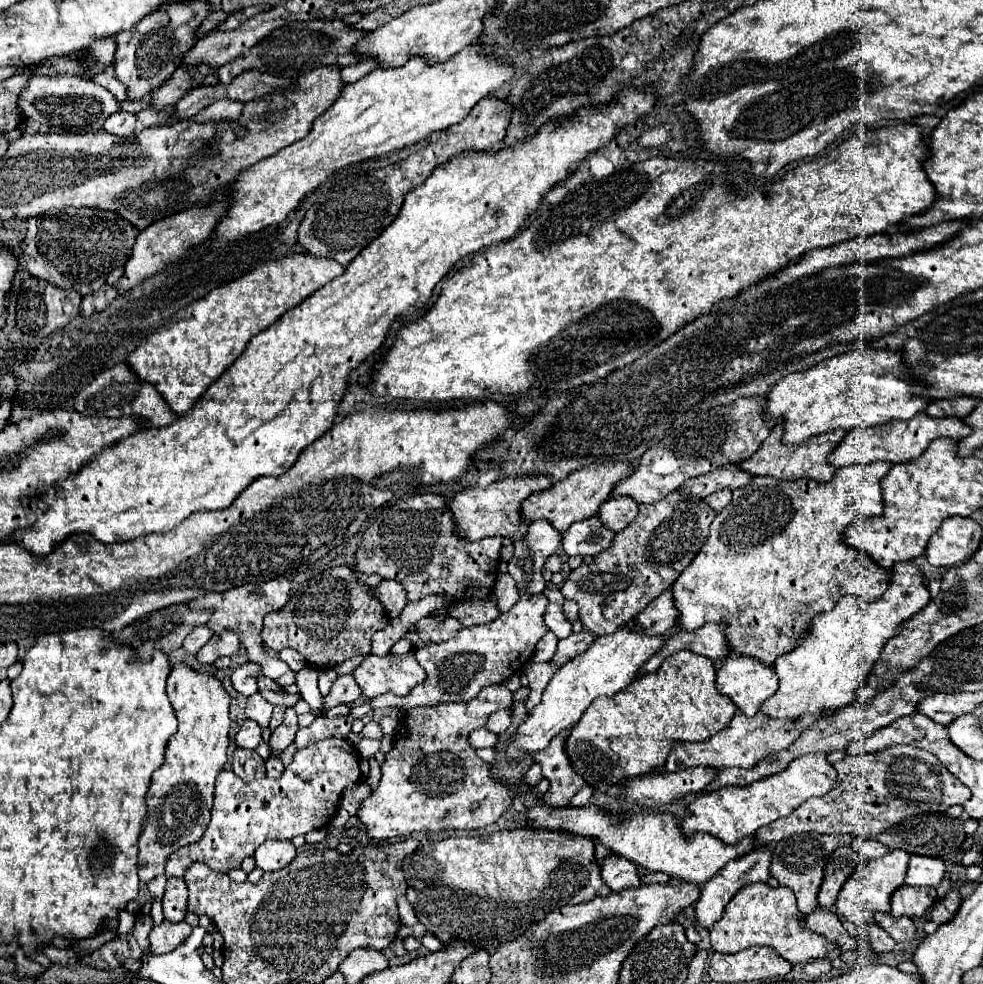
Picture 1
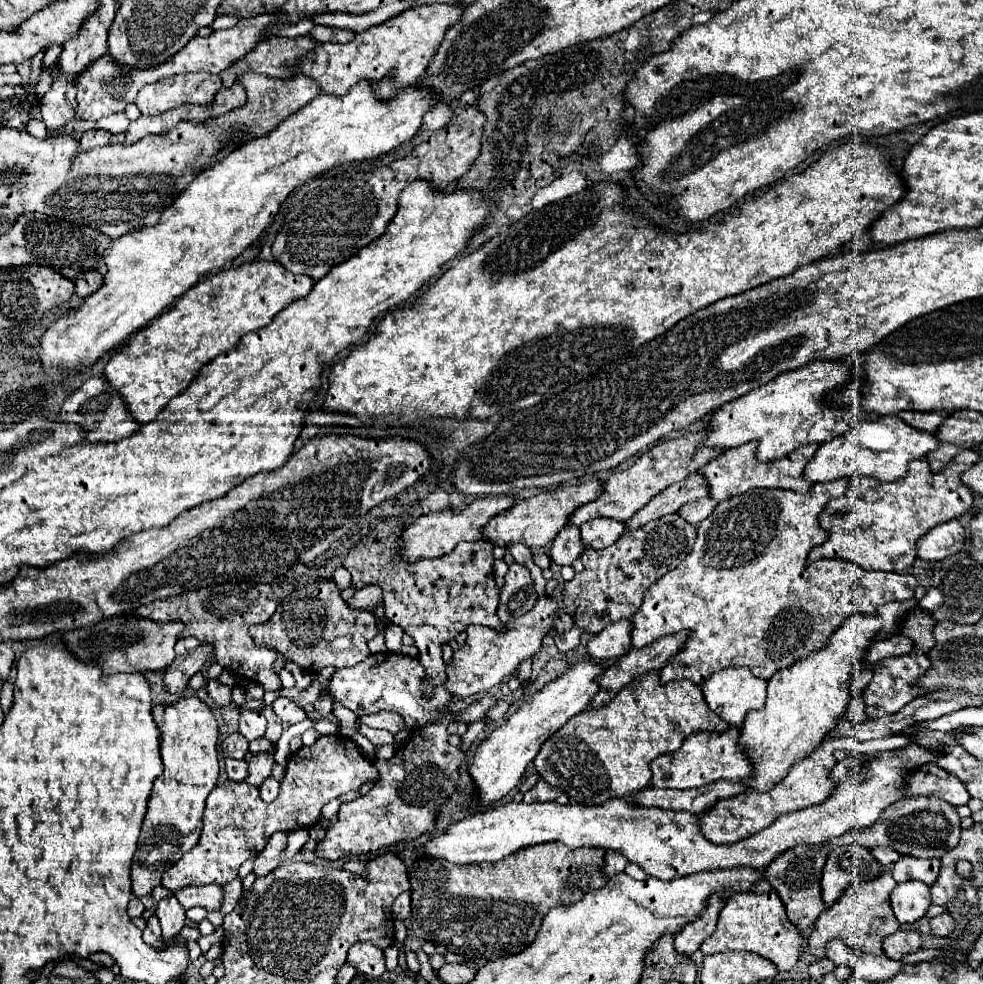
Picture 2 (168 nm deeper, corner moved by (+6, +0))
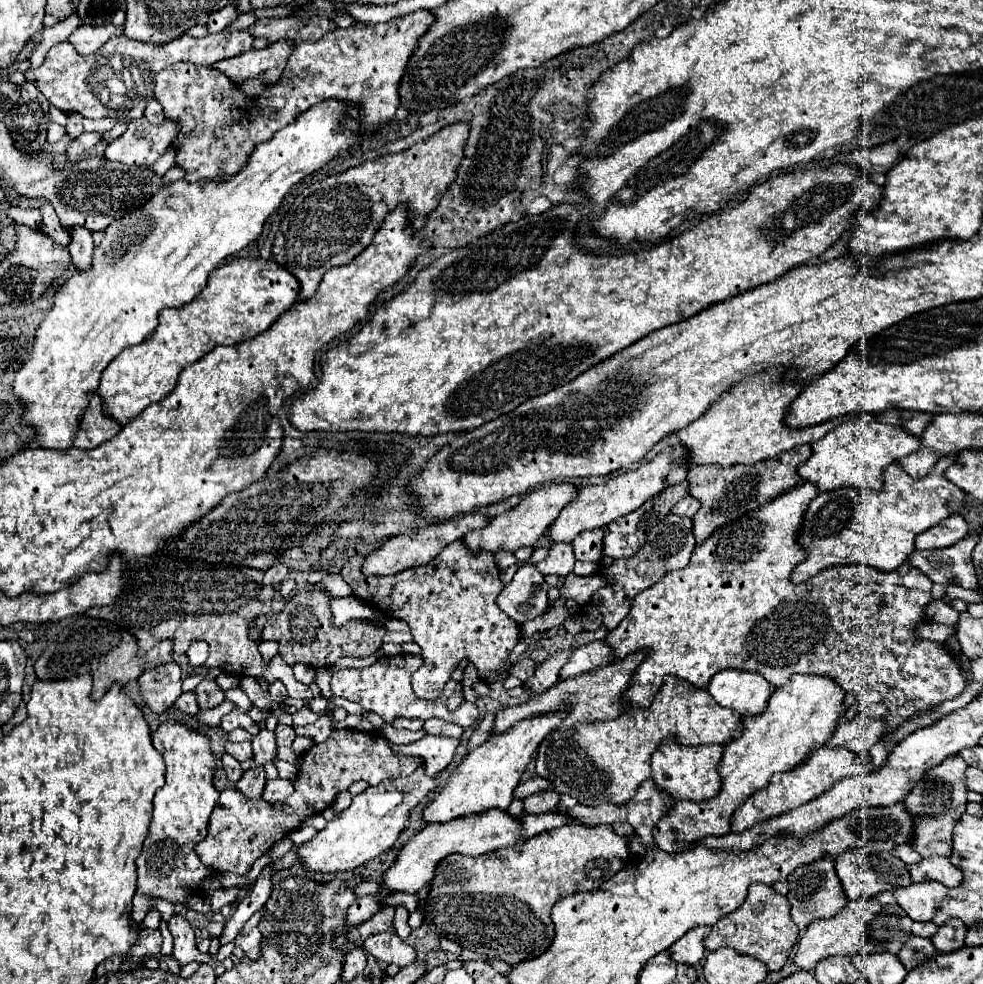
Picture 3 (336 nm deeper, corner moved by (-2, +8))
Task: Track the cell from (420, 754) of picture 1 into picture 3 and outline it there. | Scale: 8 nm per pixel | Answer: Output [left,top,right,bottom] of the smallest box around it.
[299,763,441,871]

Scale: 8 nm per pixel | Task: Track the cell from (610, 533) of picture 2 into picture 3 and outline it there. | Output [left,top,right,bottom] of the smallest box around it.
[573,529,607,561]

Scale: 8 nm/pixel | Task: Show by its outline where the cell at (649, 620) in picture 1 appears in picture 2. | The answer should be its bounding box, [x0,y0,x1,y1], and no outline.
[587,621,631,661]

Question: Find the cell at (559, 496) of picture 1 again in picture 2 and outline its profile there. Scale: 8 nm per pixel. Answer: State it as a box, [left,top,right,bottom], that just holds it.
[485,481,601,549]

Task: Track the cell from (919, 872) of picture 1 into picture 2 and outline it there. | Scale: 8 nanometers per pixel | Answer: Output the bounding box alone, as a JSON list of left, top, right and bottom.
[891,857,941,885]

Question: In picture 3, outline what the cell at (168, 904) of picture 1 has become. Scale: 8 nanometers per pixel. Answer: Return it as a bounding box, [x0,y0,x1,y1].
[167,913,209,965]

